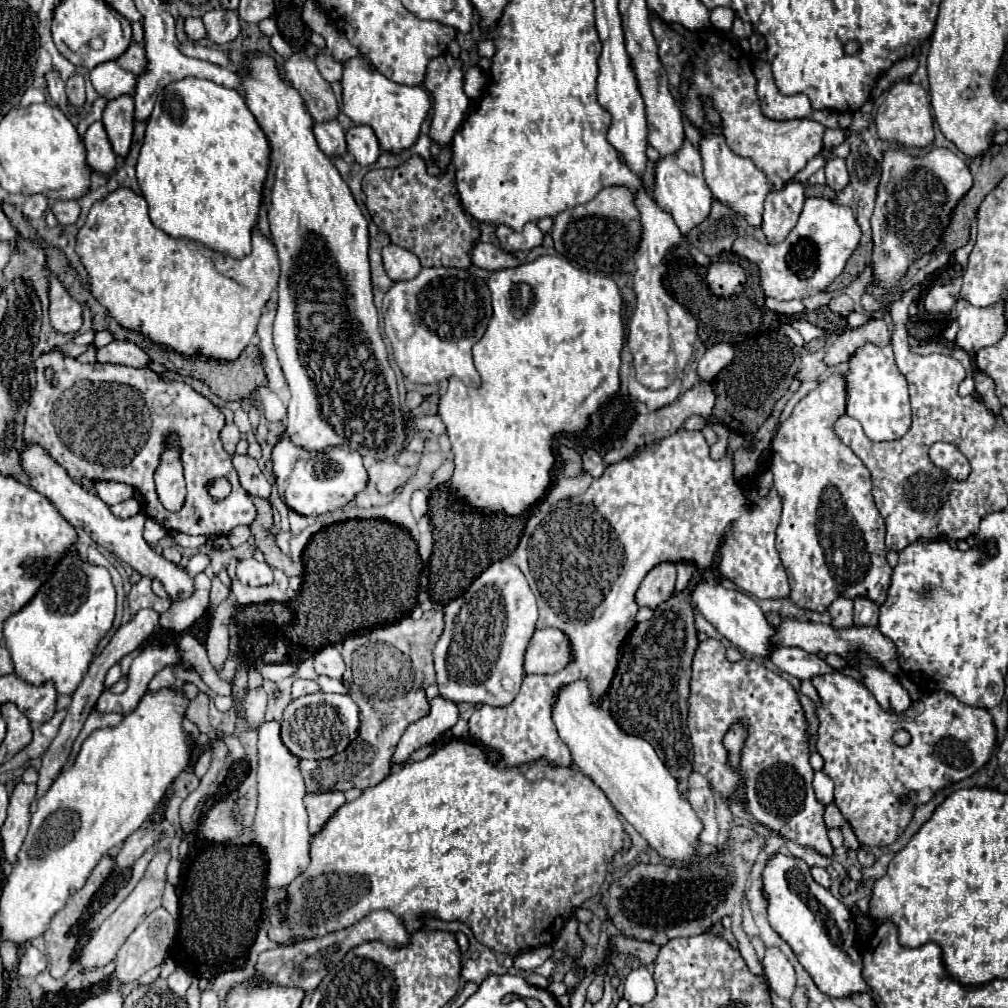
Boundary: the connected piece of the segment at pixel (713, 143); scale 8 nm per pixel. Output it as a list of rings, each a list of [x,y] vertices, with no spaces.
[[[708,134],[700,140],[700,154],[704,162],[704,178],[708,182],[708,188],[712,190],[714,198],[722,204],[730,206],[736,214],[746,218],[746,222],[754,228],[760,228],[762,224],[762,210],[764,210],[764,198],[770,192],[766,176],[750,162],[750,158],[736,156],[724,142],[720,134]]]

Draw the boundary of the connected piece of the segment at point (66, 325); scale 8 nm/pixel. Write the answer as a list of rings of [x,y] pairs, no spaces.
[[[56,276],[50,278],[50,322],[58,332],[78,332],[82,326],[82,304],[68,294]]]

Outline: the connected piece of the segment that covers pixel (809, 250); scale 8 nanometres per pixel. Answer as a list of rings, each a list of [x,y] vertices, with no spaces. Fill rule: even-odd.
[[[806,198],[796,228],[778,246],[760,244],[754,236],[738,238],[734,252],[760,268],[760,284],[766,296],[776,300],[794,300],[818,294],[842,274],[846,260],[856,250],[862,230],[850,206],[840,206],[828,198]]]

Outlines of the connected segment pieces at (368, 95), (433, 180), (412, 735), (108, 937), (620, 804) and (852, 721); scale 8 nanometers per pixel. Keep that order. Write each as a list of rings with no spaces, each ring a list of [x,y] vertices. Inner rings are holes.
[[[352,58],[344,64],[342,90],[342,112],[356,124],[370,126],[382,150],[400,154],[416,144],[422,122],[430,110],[430,96],[422,86],[396,84],[384,74],[372,70],[362,58]]]
[[[420,156],[410,158],[400,168],[372,168],[364,176],[362,190],[366,194],[366,208],[380,230],[386,230],[396,246],[414,252],[422,266],[440,266],[440,244],[450,238],[450,266],[468,268],[470,248],[478,238],[476,224],[466,216],[460,206],[458,190],[454,186],[454,170],[450,166],[448,174],[438,178],[426,172],[426,164]],[[444,226],[444,228],[442,228]],[[454,234],[458,238],[454,238]]]
[[[436,696],[430,702],[430,712],[406,728],[404,736],[400,738],[400,742],[396,746],[396,754],[392,758],[392,764],[394,766],[402,764],[416,748],[428,746],[442,732],[450,730],[456,722],[458,722],[456,702],[450,702],[444,696]]]
[[[158,852],[158,854],[152,858],[152,862],[150,862],[144,878],[140,880],[140,884],[132,890],[132,894],[102,922],[102,926],[100,926],[100,928],[92,934],[92,938],[84,944],[84,948],[80,950],[80,956],[78,956],[78,962],[80,962],[80,966],[82,966],[82,972],[88,972],[88,970],[92,970],[92,968],[102,968],[102,966],[110,964],[110,962],[116,958],[120,946],[122,946],[122,944],[128,940],[128,936],[138,928],[138,924],[140,924],[152,910],[156,910],[156,908],[162,904],[162,892],[164,892],[164,880],[166,880],[166,866],[168,866],[168,862],[170,862],[170,852]]]
[[[572,682],[558,692],[552,718],[560,738],[572,752],[574,764],[592,778],[612,806],[644,836],[644,840],[662,858],[688,862],[694,856],[702,822],[678,792],[676,780],[666,770],[656,750],[646,740],[624,734],[602,704],[592,704],[586,682]]]
[[[838,672],[814,676],[812,684],[816,686],[822,706],[818,706],[818,752],[824,758],[824,772],[834,780],[834,804],[840,808],[844,818],[856,832],[856,838],[862,846],[888,846],[892,844],[904,828],[912,820],[912,812],[918,804],[920,794],[936,794],[952,778],[970,778],[976,770],[980,770],[988,758],[992,756],[996,744],[996,728],[992,716],[986,708],[972,708],[958,702],[952,694],[942,690],[924,694],[918,702],[902,714],[890,714],[882,710],[872,696],[872,692],[858,684],[854,678],[846,678]],[[904,728],[912,740],[908,746],[896,746],[892,742],[892,734]],[[916,790],[914,798],[908,798],[908,792]]]

